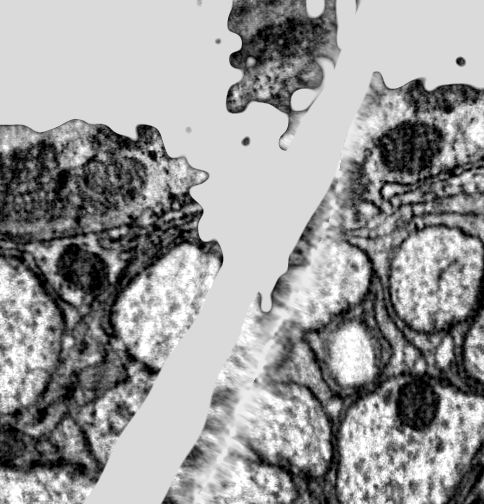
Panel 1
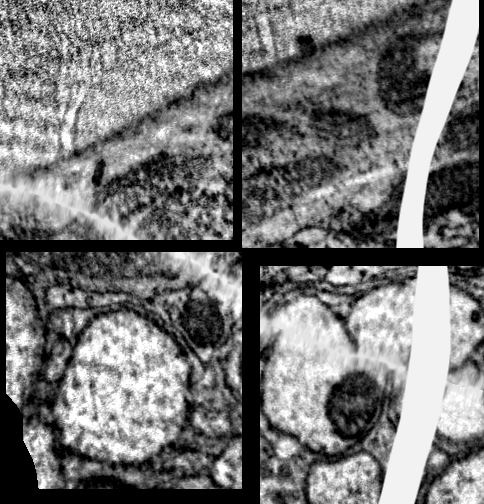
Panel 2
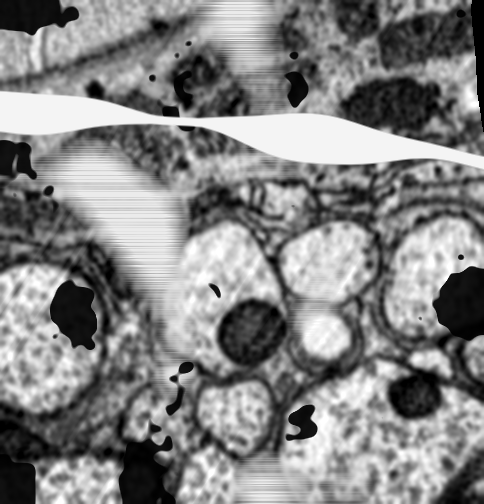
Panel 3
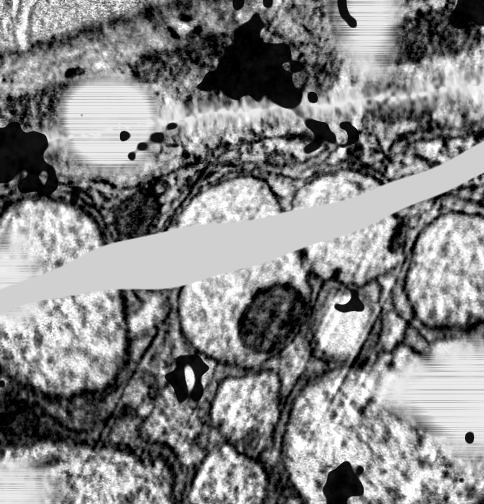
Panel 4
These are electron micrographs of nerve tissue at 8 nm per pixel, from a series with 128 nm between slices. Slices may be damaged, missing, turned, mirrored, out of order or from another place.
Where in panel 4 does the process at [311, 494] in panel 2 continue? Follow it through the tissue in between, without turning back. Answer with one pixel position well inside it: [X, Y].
[247, 408]

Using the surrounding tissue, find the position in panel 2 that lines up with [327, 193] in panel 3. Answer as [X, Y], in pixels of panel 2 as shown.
[384, 227]

